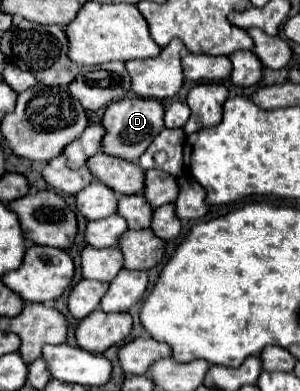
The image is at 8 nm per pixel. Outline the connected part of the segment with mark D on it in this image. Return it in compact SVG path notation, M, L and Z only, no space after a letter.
M141 97L121 99L121 101L111 103L105 109L101 125L107 131L101 141L103 145L101 151L113 157L121 157L129 163L139 163L141 153L151 145L153 137L159 135L159 131L163 129L163 105L155 99L141 99Z

